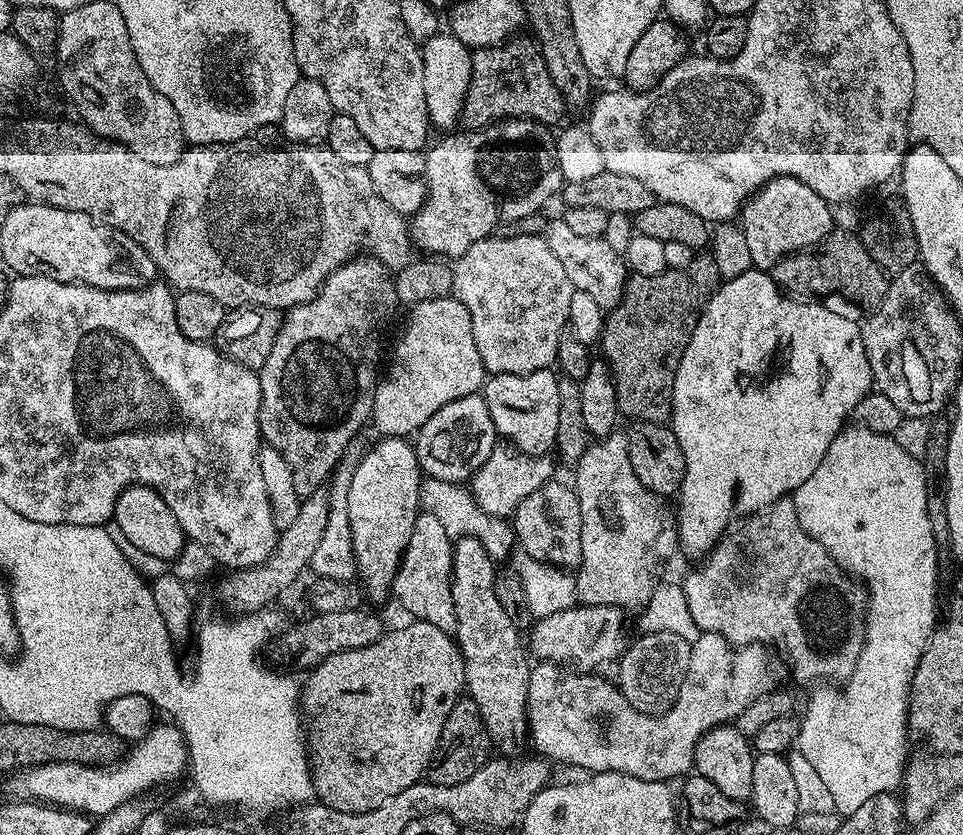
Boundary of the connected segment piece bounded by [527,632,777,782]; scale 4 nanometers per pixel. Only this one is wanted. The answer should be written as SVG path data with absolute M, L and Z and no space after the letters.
M701 632L699 638L691 641L691 646L690 662L686 670L686 678L680 687L676 704L670 706L670 710L666 710L661 716L651 716L650 714L642 714L638 710L634 710L634 706L630 706L630 702L626 702L626 698L621 694L619 687L615 683L607 684L600 677L600 674L585 674L563 664L537 663L530 671L527 739L530 741L530 744L533 744L540 751L537 753L543 759L549 762L555 762L557 760L560 764L573 764L576 768L589 768L587 771L592 774L597 772L620 772L624 776L633 776L634 778L642 778L643 780L672 782L675 776L681 775L680 777L683 777L685 774L691 773L694 768L694 750L702 737L710 730L714 730L722 724L732 724L742 714L742 710L746 710L746 706L750 706L750 702L762 698L764 694L773 691L777 687L776 676L772 673L772 660L768 657L769 649L763 644L748 644L735 648L728 643L726 638L718 635L717 632Z

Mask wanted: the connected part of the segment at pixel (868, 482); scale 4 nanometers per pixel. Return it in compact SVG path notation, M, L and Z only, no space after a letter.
M845 426L840 433L830 442L830 450L826 450L826 458L818 462L814 474L802 482L795 492L791 493L790 499L794 502L794 514L798 514L798 522L814 542L821 544L829 552L834 560L844 568L849 576L860 581L864 585L869 597L868 615L866 617L866 627L864 629L864 645L862 652L858 654L858 662L850 674L850 678L843 681L844 693L840 693L836 686L816 686L811 689L812 697L808 700L808 705L804 708L804 716L800 720L800 739L798 741L798 751L806 754L808 761L818 770L818 775L822 777L822 782L826 785L826 790L830 790L834 797L834 806L837 813L847 814L858 810L858 806L870 802L883 792L895 793L901 787L904 769L906 767L906 755L904 750L910 741L910 729L908 727L908 695L912 689L912 679L916 673L918 662L926 650L928 640L931 638L938 623L936 616L936 551L938 545L936 535L930 522L930 514L926 511L930 503L928 496L929 477L924 471L924 465L917 457L906 454L902 446L898 446L895 435L883 436L874 434L874 430L866 430L859 426Z

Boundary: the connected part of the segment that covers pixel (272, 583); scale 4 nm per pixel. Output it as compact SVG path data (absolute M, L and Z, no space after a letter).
M313 494L301 503L298 518L290 526L279 533L276 549L266 562L253 568L241 568L227 573L228 577L220 584L220 600L229 608L232 614L247 614L259 612L273 602L275 596L280 596L303 572L311 565L314 549L322 538L322 530L326 528L328 517L328 497L324 494Z

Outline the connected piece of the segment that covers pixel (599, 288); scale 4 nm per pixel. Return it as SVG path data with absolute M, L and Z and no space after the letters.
M563 218L552 221L548 230L545 230L544 237L550 250L557 255L558 262L562 262L562 266L566 267L566 278L570 279L575 291L589 294L605 312L616 308L624 294L628 268L623 257L610 249L603 237L585 238L574 234L574 230L566 225Z

